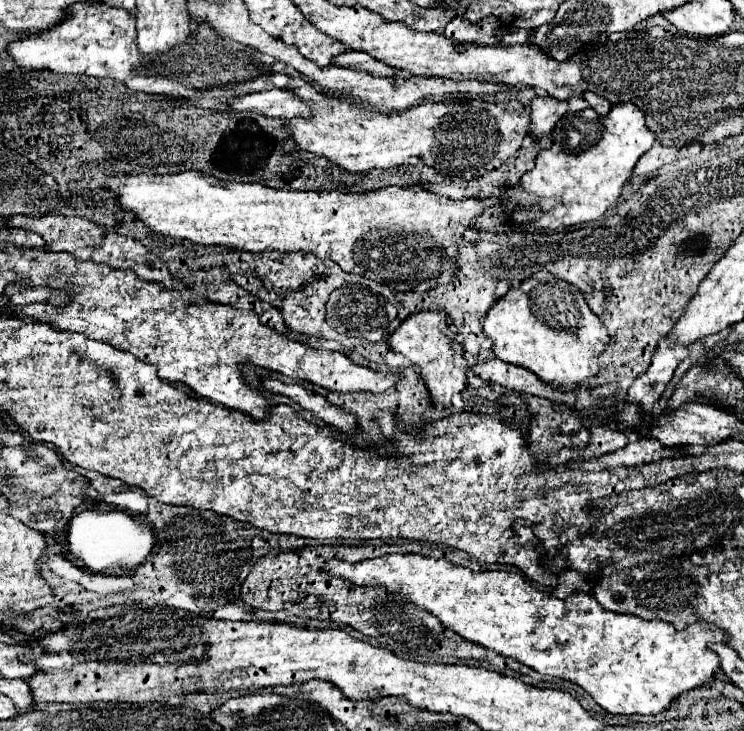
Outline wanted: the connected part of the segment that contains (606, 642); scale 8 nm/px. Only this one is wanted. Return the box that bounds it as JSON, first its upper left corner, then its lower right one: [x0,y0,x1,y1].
[324,554,728,714]

